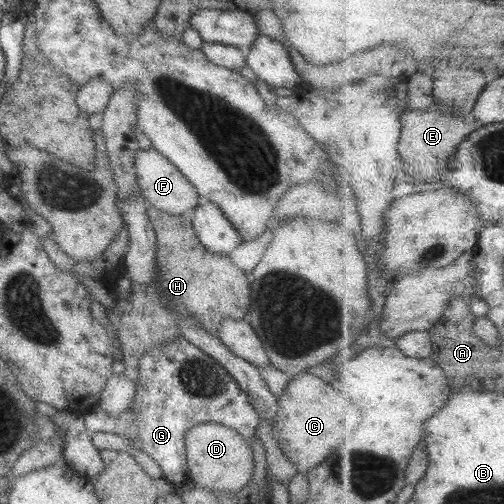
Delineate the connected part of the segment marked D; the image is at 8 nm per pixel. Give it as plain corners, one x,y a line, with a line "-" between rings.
201,422
187,430
183,450
186,452
187,476
197,488
239,491
252,478
253,460
250,445
239,432
222,424

